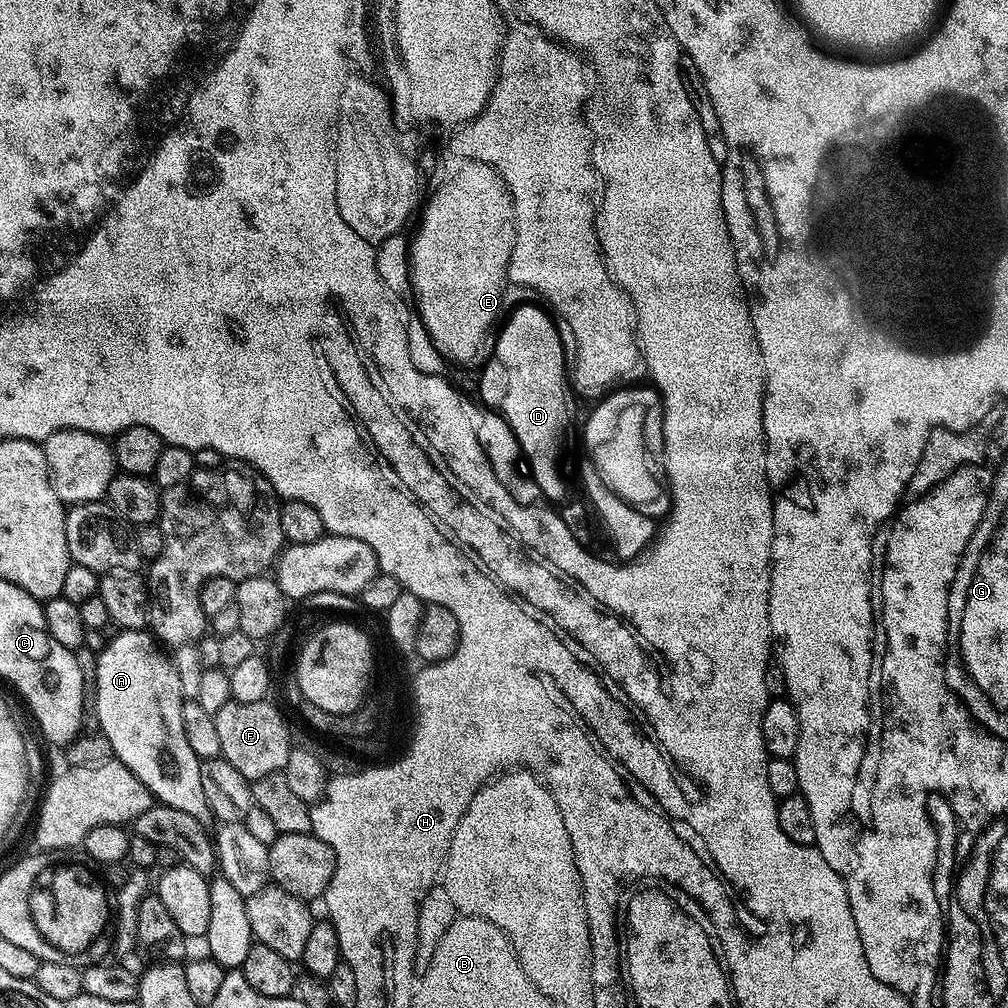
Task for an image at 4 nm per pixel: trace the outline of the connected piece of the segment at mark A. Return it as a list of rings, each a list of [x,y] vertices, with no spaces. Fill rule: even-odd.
[[[120,630],[109,639],[108,644],[96,658],[96,706],[94,715],[100,725],[99,731],[108,739],[112,754],[120,763],[126,765],[147,786],[153,797],[174,810],[194,814],[201,818],[209,815],[206,790],[202,790],[199,756],[190,748],[183,726],[183,706],[185,703],[182,686],[178,682],[175,663],[159,652],[157,641],[147,631],[130,632]]]

